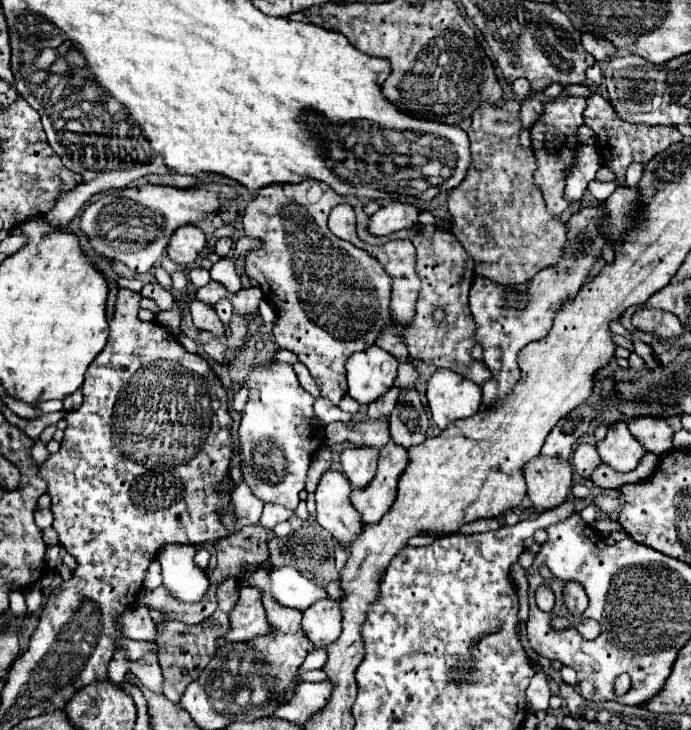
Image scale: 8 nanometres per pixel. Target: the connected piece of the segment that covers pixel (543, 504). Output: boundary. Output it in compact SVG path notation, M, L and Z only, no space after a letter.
M542 456L532 458L532 462L526 464L524 478L528 484L528 498L540 512L560 506L572 488L572 468L568 462L558 462L558 458L542 458Z

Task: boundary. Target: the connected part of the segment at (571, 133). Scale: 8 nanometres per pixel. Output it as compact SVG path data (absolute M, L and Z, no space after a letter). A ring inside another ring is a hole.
M558 96L552 102L546 102L546 110L540 120L530 128L532 134L532 148L536 156L536 172L534 180L540 186L546 201L546 208L552 216L560 216L568 204L562 198L562 166L570 162L570 150L578 144L576 130L582 126L582 112L586 108L586 100L582 96Z

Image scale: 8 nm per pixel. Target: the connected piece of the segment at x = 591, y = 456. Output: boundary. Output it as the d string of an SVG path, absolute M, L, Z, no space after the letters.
M578 444L578 448L574 450L574 470L582 476L582 478L590 478L590 472L596 468L596 464L600 464L602 460L598 458L598 452L594 446L590 444Z

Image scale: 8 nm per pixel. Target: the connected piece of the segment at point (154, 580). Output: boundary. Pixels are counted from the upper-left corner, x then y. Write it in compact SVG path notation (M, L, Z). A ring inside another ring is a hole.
M154 560L150 564L150 570L146 572L146 582L144 588L158 588L162 584L162 576L160 576L160 562Z

